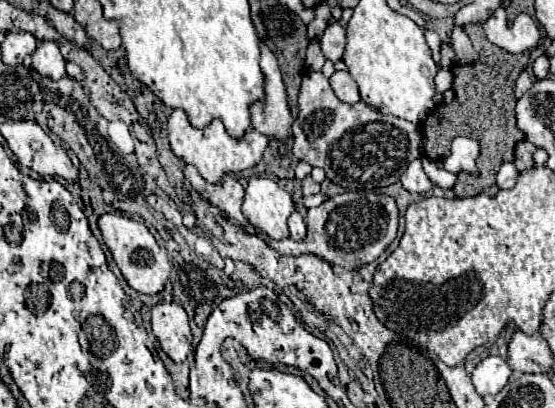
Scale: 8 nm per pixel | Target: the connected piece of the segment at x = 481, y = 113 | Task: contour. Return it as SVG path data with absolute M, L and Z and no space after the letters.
M464 27L468 37L472 39L476 51L480 53L480 59L472 65L454 65L454 101L452 103L440 103L436 111L422 123L422 149L424 155L432 161L440 157L450 155L450 143L454 137L464 135L470 139L476 139L482 147L478 157L478 169L486 177L486 183L494 185L496 173L502 163L514 161L514 147L520 139L524 139L522 131L516 127L514 117L514 83L520 75L520 71L526 69L530 51L523 53L508 53L496 45L492 45L484 33L482 27Z

